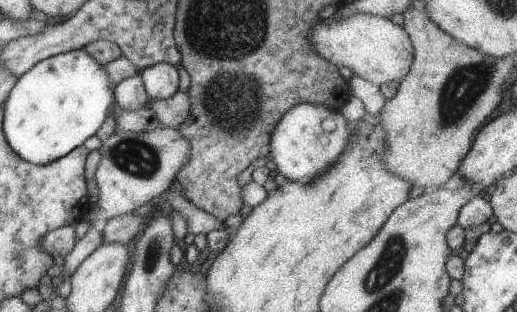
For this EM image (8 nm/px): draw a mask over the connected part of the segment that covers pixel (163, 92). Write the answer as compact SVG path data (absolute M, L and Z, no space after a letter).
M158 63L141 71L142 82L150 101L166 100L178 91L178 68L171 64Z

